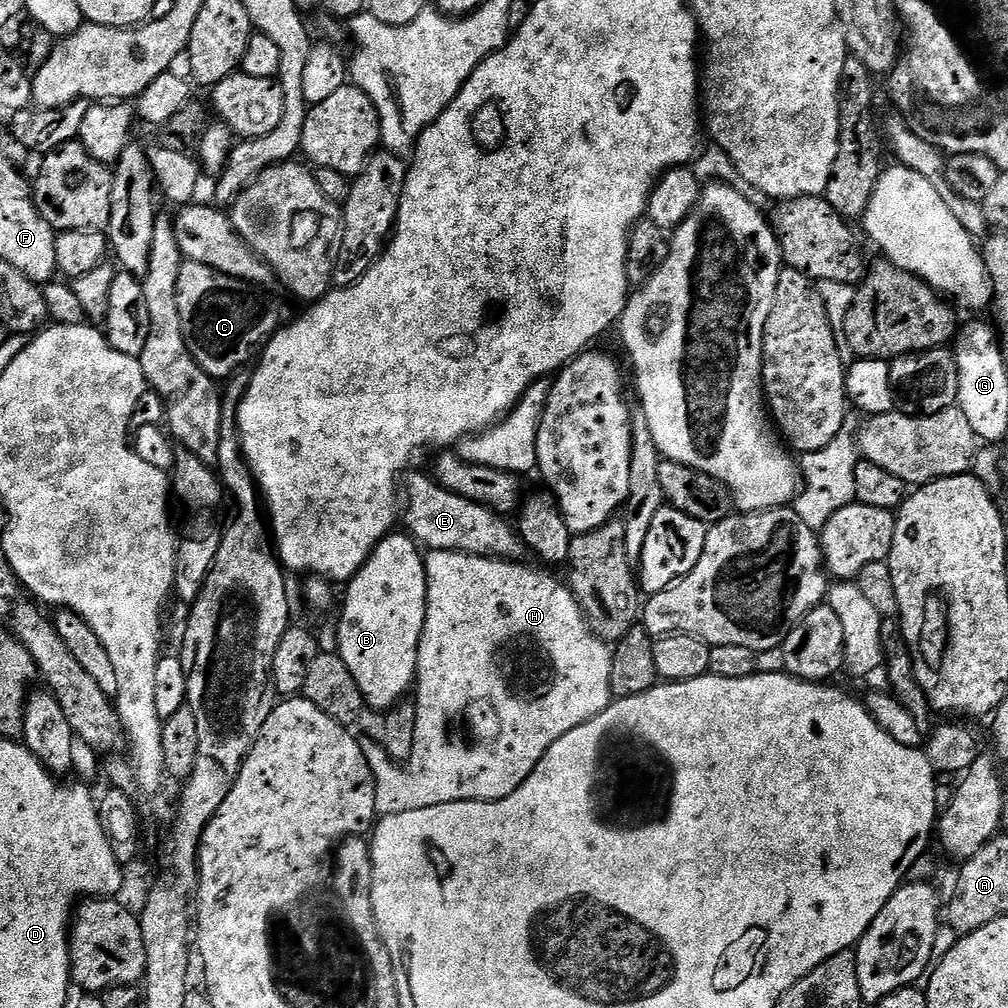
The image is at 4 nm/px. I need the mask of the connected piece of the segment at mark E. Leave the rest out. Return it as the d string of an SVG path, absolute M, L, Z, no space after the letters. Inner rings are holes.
M409 470L402 476L402 524L405 524L407 535L416 541L417 545L434 552L464 552L467 556L491 556L493 560L510 560L520 562L525 559L526 549L521 541L520 533L515 527L508 525L505 517L481 504L470 502L453 492L447 492L442 485L437 484L431 475Z

